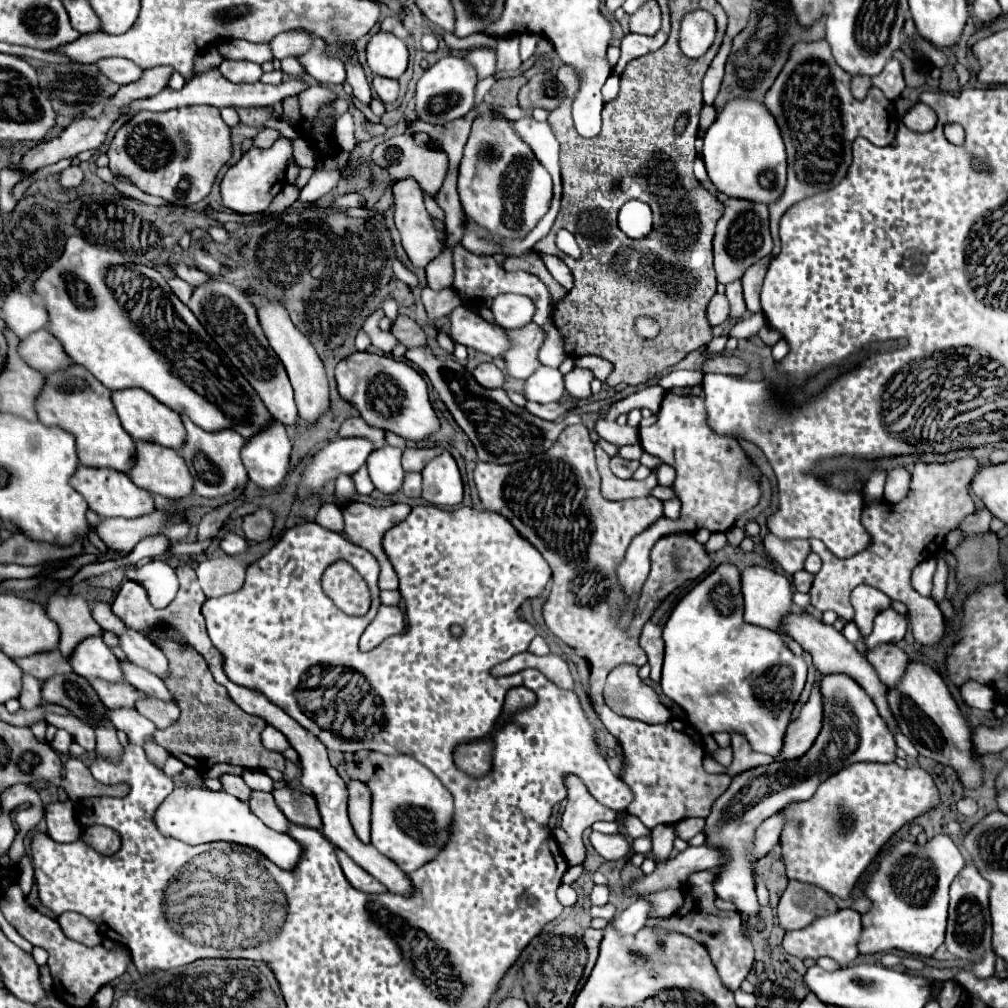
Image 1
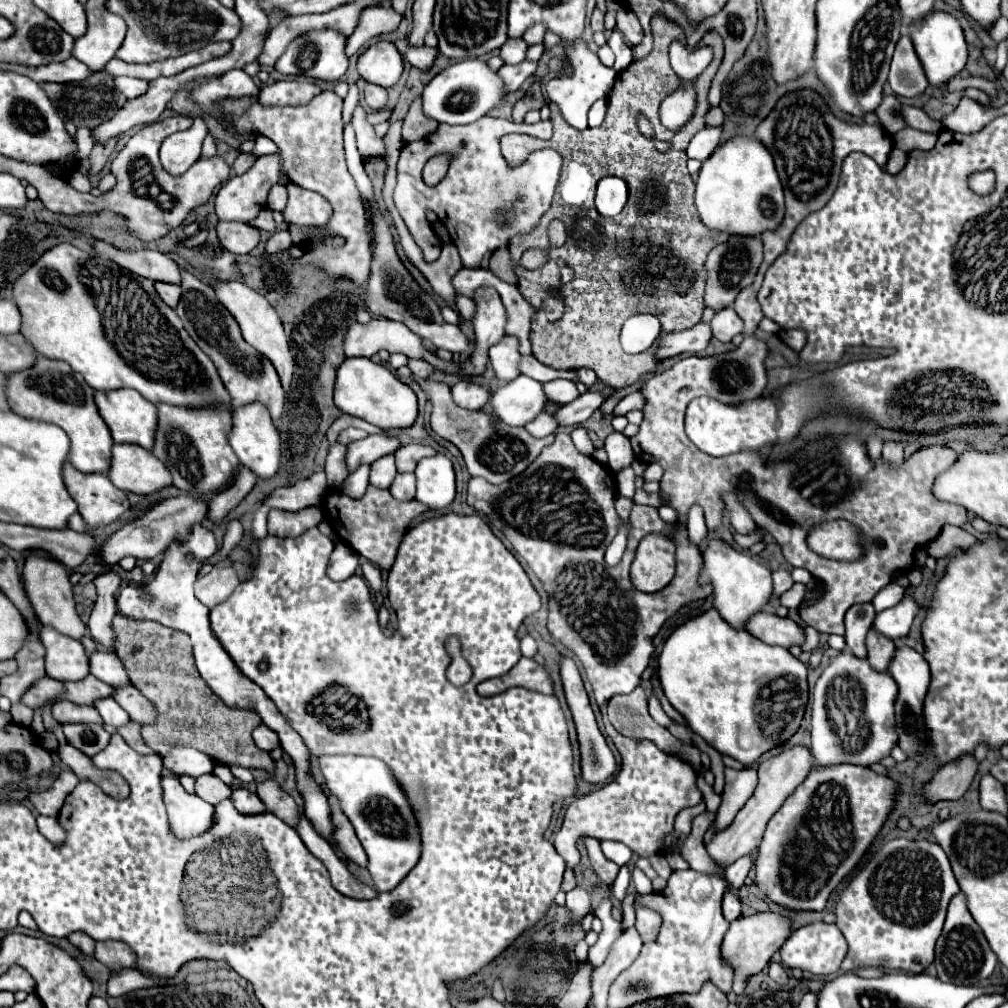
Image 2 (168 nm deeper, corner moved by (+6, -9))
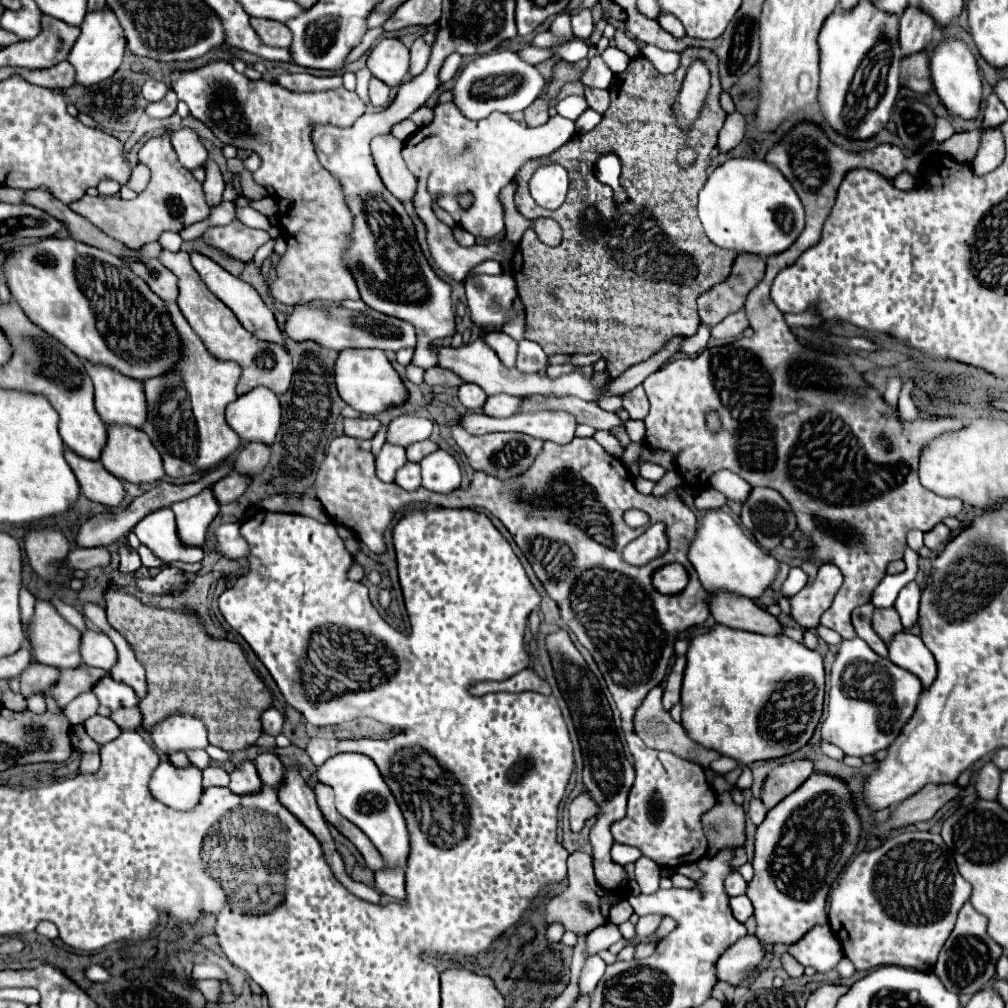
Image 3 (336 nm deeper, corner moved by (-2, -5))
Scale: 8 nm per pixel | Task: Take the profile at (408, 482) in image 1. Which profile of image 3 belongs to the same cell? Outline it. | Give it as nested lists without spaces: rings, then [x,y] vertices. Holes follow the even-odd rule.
[[[406,463],[402,469],[398,469],[396,483],[406,491],[416,491],[422,485],[420,465],[418,463]]]

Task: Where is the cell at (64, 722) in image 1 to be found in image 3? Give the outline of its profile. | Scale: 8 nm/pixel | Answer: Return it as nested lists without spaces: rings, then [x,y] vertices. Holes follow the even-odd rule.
[[[94,715],[90,719],[86,719],[84,723],[86,733],[102,747],[106,743],[110,743],[112,739],[116,739],[120,735],[120,729],[116,727],[116,723],[110,717],[102,717],[102,715]]]

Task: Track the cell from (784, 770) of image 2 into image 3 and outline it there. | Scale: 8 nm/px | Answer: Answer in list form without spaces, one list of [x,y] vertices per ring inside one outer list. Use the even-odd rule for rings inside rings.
[[[794,759],[788,763],[776,765],[762,785],[762,803],[770,811],[776,807],[784,797],[788,797],[792,791],[796,791],[814,771],[814,763],[810,759]]]

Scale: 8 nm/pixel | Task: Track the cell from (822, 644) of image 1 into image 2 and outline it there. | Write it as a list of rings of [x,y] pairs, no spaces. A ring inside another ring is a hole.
[[[754,613],[742,627],[756,639],[768,643],[768,645],[780,645],[780,647],[792,647],[802,645],[804,631],[798,627],[792,619],[780,619],[772,613]]]

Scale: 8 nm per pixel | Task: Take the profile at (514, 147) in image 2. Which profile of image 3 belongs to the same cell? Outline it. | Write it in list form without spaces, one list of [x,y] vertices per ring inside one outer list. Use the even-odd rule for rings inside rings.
[[[688,47],[680,53],[680,69],[676,69],[676,73],[670,73],[670,75],[656,73],[654,65],[646,57],[634,57],[626,71],[614,75],[608,91],[610,91],[610,107],[594,129],[574,135],[560,149],[556,149],[556,153],[552,153],[544,160],[527,161],[516,173],[517,176],[514,177],[518,184],[514,195],[516,209],[526,219],[550,217],[558,221],[564,237],[558,247],[548,247],[542,241],[538,241],[532,229],[526,229],[520,245],[516,247],[516,253],[512,259],[512,271],[518,277],[520,299],[524,299],[526,303],[526,333],[524,335],[530,341],[536,341],[546,351],[546,355],[556,355],[556,353],[594,355],[598,353],[604,359],[612,355],[610,377],[618,377],[628,367],[656,353],[670,337],[694,335],[698,331],[700,317],[696,313],[696,299],[704,291],[708,291],[712,285],[728,277],[736,253],[732,253],[730,249],[726,251],[726,249],[720,249],[718,245],[712,245],[712,241],[708,241],[700,225],[700,219],[696,215],[698,191],[706,183],[706,167],[710,163],[708,153],[714,149],[716,135],[726,119],[726,113],[720,107],[722,89],[720,89],[716,53],[712,53],[710,49],[702,49],[702,47]],[[694,59],[714,63],[714,77],[712,77],[712,87],[710,87],[710,105],[704,107],[694,127],[684,131],[672,119],[670,105],[674,103],[680,91],[680,85],[682,85],[682,77],[686,75],[690,61]],[[682,149],[696,151],[696,161],[688,169],[678,167],[678,161],[676,161]],[[606,153],[614,153],[622,161],[622,187],[628,191],[628,203],[624,205],[616,205],[612,201],[612,189],[600,183],[594,175],[596,161]],[[544,161],[545,164],[555,161],[562,163],[570,175],[568,197],[556,211],[536,205],[534,199],[530,197],[528,182],[532,173]],[[554,285],[560,285],[562,291],[568,295],[568,301],[572,301],[572,305],[566,303],[566,315],[562,317],[556,317],[552,313],[552,307],[548,305],[544,297],[546,291]]]

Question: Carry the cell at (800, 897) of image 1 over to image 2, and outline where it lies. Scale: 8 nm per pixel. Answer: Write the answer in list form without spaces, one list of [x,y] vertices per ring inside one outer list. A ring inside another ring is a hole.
[[[766,911],[766,913],[756,913],[750,917],[742,917],[738,921],[734,921],[724,937],[722,943],[722,959],[732,965],[734,969],[734,983],[732,983],[732,991],[736,995],[740,995],[748,983],[748,979],[756,973],[760,973],[770,957],[782,947],[782,943],[790,937],[790,921],[778,913]]]

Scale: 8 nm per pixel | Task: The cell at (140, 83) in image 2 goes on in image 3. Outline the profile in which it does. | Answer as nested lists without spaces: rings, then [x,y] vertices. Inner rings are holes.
[[[148,79],[144,85],[142,85],[142,95],[146,101],[160,101],[164,95],[166,95],[168,87],[162,83],[162,81],[154,81],[154,79]]]

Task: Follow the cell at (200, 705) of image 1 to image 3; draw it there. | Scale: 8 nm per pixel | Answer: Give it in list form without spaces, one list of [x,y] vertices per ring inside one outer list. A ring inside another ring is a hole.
[[[106,589],[106,615],[108,623],[126,637],[136,659],[146,669],[148,695],[140,701],[144,731],[180,711],[204,721],[210,745],[240,751],[256,743],[262,733],[260,715],[272,707],[272,697],[236,643],[212,639],[196,617],[148,607],[122,589]]]

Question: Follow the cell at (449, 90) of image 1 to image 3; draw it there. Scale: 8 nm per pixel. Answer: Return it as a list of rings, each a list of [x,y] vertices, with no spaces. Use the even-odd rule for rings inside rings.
[[[494,51],[488,55],[482,55],[468,63],[458,75],[452,85],[452,103],[464,113],[468,119],[484,119],[494,111],[500,113],[516,113],[524,111],[542,91],[544,77],[542,73],[524,63],[514,51]]]

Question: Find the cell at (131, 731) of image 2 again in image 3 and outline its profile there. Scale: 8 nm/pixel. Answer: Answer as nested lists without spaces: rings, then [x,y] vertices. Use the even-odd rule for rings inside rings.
[[[138,707],[114,711],[114,713],[110,715],[110,719],[114,719],[114,723],[116,723],[122,731],[138,731],[140,725],[142,725],[142,713],[140,713]]]

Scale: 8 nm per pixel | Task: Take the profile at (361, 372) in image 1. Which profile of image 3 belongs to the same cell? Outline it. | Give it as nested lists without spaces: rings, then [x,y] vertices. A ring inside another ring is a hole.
[[[344,349],[336,359],[336,387],[340,397],[364,415],[378,415],[408,401],[408,391],[396,369],[380,349]]]

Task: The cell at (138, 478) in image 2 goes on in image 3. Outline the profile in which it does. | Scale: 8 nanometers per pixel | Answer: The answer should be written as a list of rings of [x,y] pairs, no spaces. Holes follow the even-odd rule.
[[[110,425],[108,427],[108,443],[100,457],[100,463],[118,479],[124,479],[128,483],[138,483],[138,485],[156,483],[166,475],[160,453],[148,441],[148,437],[142,433],[142,429],[132,429],[126,425]]]

